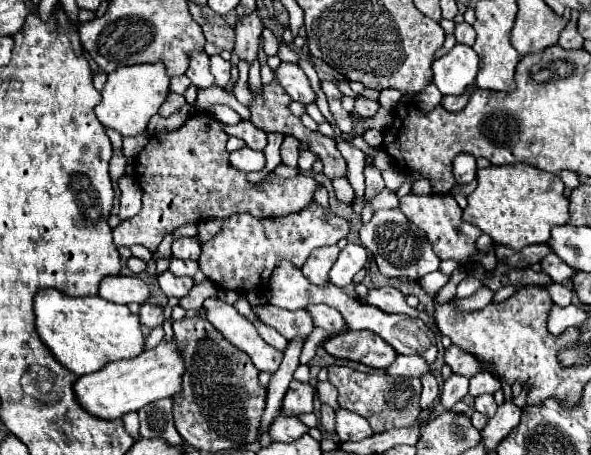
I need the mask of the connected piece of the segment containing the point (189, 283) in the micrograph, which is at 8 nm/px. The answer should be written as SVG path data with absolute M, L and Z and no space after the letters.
M171 271L161 273L157 277L157 281L159 281L159 285L167 297L177 297L177 299L185 297L195 285L195 281L191 277L175 277Z

